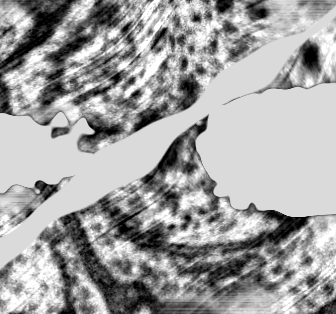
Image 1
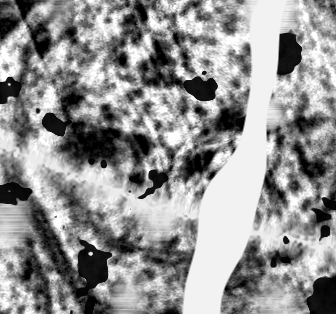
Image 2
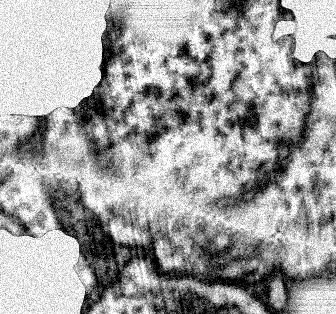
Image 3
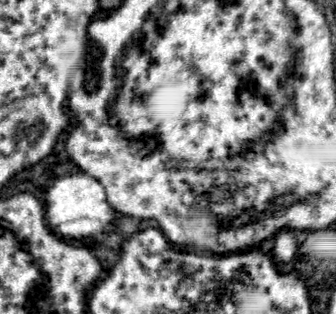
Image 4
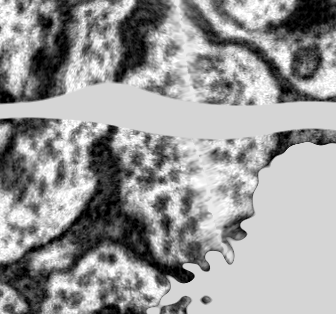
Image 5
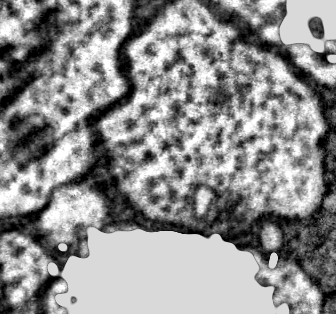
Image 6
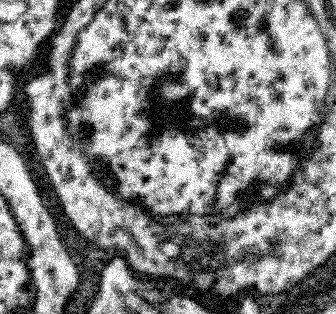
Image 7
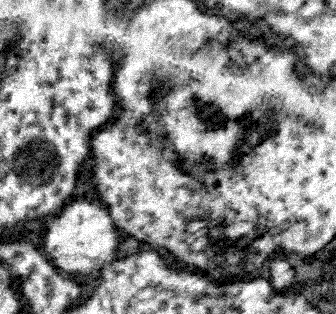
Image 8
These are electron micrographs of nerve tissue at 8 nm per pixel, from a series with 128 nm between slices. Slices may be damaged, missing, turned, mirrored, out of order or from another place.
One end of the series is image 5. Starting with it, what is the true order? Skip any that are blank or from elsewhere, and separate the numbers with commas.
5, 6, 8, 4, 3, 7, 1, 2

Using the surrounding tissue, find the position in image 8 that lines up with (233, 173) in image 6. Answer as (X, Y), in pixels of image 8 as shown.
(240, 191)

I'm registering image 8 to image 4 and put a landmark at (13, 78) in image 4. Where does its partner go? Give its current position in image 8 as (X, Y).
(12, 102)

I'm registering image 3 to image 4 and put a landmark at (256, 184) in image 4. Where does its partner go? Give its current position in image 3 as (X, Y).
(237, 206)

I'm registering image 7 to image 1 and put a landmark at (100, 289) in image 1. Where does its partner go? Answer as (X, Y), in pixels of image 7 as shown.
(75, 268)

